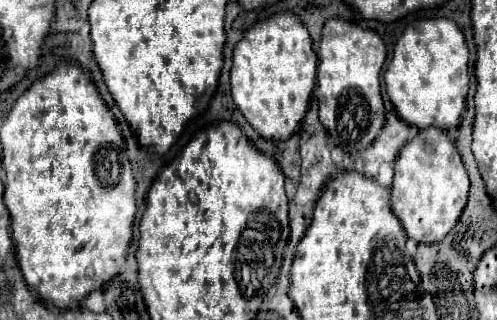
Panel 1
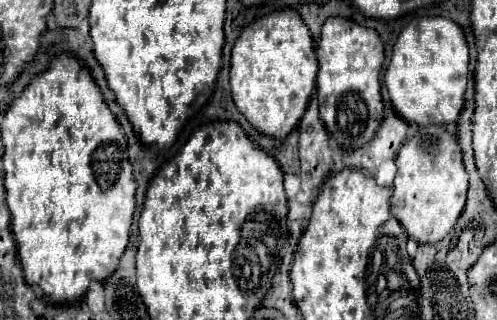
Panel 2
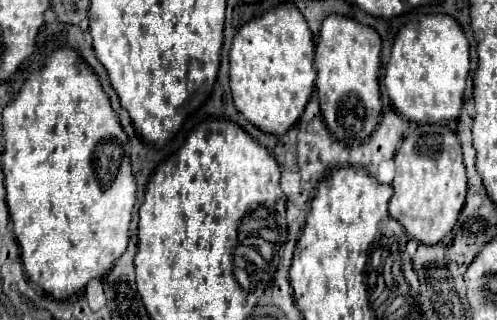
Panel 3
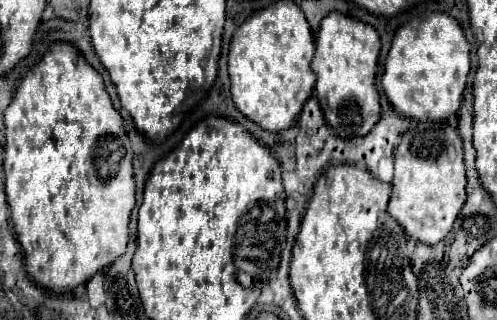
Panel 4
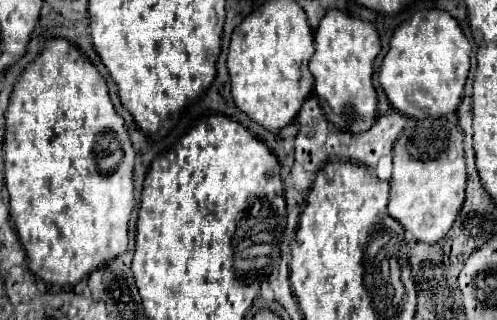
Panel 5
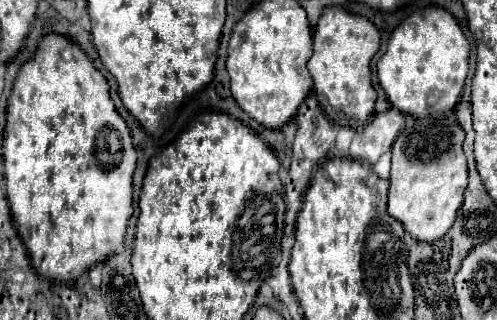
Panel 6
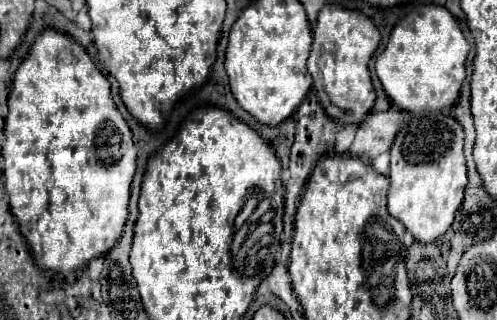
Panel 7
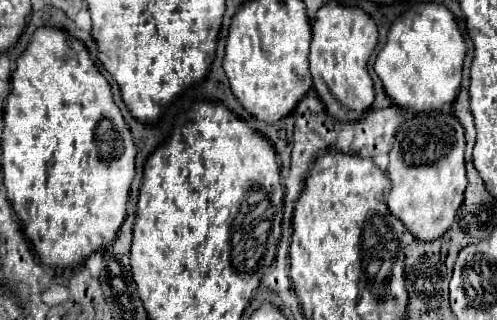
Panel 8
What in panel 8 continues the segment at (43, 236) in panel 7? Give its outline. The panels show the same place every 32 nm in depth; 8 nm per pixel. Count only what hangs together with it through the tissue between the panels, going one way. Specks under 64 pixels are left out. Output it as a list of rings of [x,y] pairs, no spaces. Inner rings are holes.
[[[38,28],[12,74],[12,90],[4,114],[2,172],[12,208],[40,264],[68,270],[116,240],[126,218],[136,152],[130,128],[112,100],[110,84],[94,66],[86,46],[70,38],[66,30]]]

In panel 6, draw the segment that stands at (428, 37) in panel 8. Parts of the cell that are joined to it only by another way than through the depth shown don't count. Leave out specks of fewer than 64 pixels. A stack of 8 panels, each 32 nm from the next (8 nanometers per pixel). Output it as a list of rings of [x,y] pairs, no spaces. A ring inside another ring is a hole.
[[[424,8],[410,14],[392,32],[388,50],[378,62],[378,78],[392,106],[416,118],[454,110],[468,74],[470,44],[454,16],[444,8]]]

